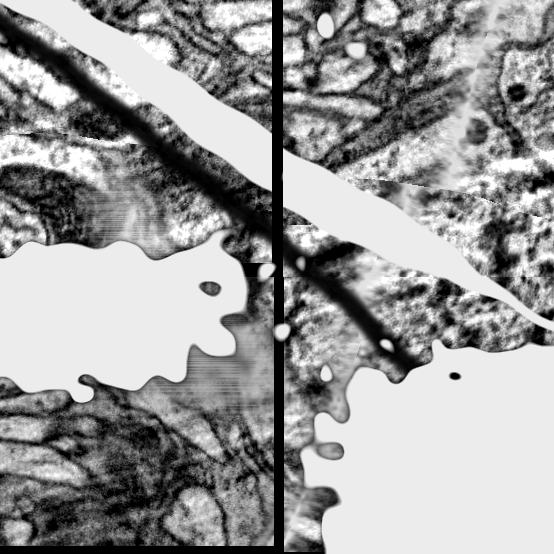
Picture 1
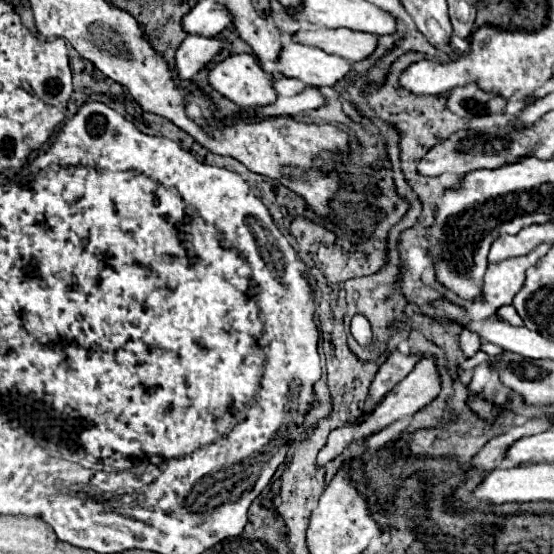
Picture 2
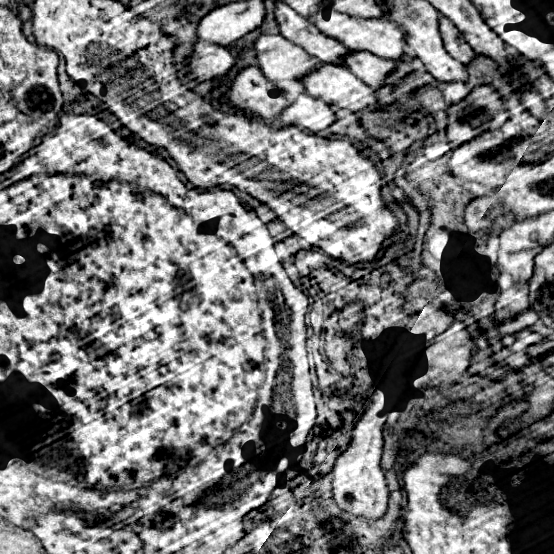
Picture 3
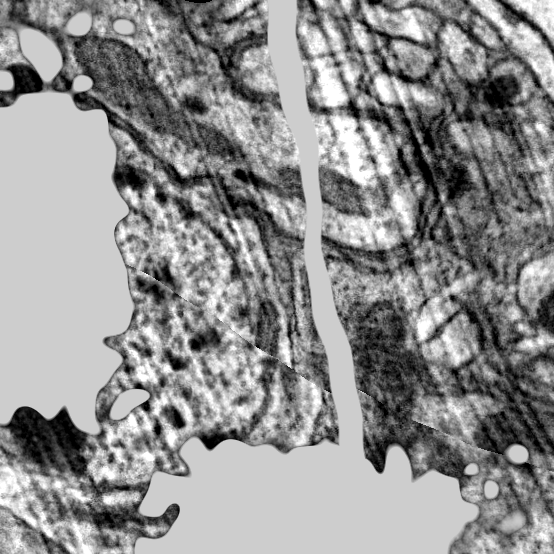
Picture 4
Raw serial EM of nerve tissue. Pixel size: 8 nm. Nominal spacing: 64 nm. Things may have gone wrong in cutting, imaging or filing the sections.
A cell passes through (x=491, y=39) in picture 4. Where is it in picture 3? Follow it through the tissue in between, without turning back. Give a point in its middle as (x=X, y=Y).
(x=455, y=44)

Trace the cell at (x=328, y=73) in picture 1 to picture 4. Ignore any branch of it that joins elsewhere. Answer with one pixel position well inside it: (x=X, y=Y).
(x=258, y=70)

